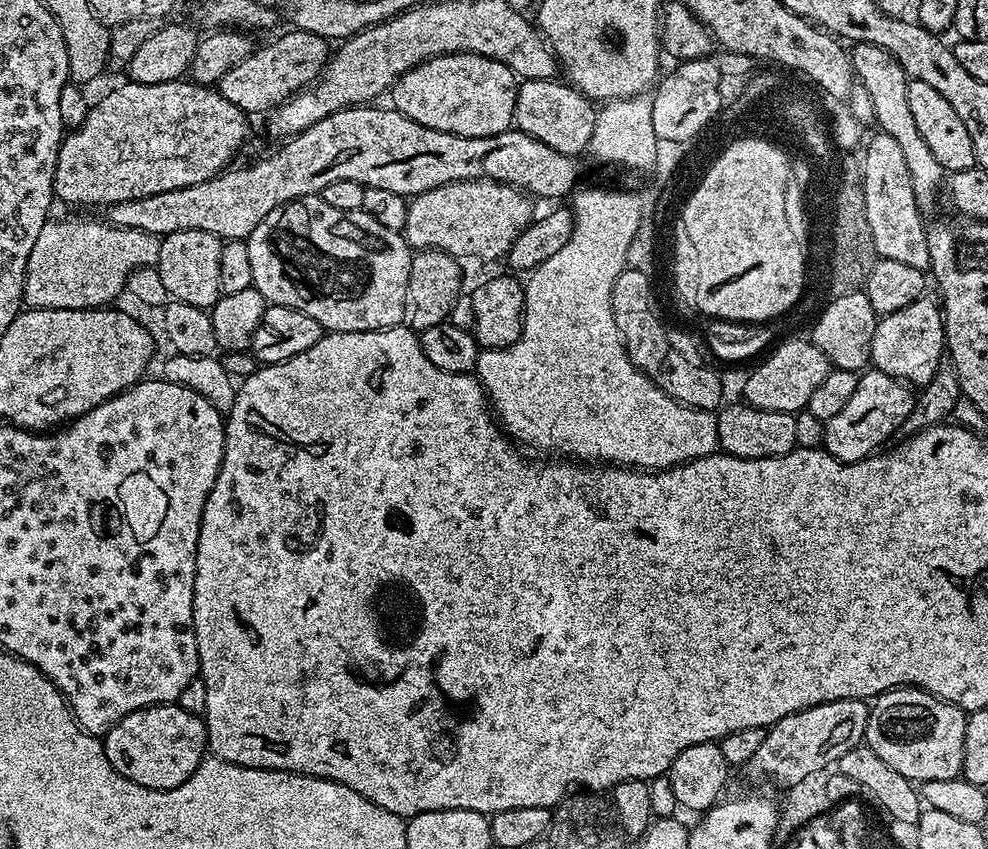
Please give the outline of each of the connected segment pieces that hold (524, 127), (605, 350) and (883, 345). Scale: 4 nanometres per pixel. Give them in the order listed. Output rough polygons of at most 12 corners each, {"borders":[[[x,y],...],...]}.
{"borders":[[[559,79],[516,89],[515,127],[587,153],[593,101]],[[582,188],[474,375],[503,431],[663,470],[715,415],[630,362],[612,291],[641,197]],[[942,308],[877,319],[870,361],[920,390],[946,355]]]}

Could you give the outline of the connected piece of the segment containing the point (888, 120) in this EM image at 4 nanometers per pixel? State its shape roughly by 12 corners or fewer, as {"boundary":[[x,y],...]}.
{"boundary":[[882,46],[851,49],[879,131],[898,142],[922,210],[946,173],[908,101],[908,75]]}

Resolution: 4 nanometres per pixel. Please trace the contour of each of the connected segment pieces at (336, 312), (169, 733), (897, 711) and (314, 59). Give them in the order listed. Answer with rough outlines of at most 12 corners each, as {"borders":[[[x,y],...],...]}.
{"borders":[[[319,194],[247,241],[252,287],[328,332],[405,323],[414,252]],[[178,704],[124,716],[107,760],[150,789],[196,772],[207,725]],[[920,688],[869,707],[864,740],[908,780],[964,771],[963,708]],[[300,29],[253,49],[218,91],[267,113],[321,77],[329,41]]]}

